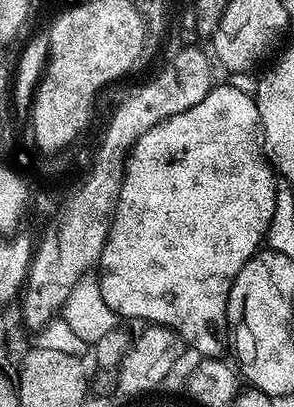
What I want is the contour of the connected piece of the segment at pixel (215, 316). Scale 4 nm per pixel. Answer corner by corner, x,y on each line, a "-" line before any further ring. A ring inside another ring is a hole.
212,86
210,93
193,109
185,109
185,113
177,113
149,129
131,147
126,163
123,164
123,180
119,190
119,199
115,203
115,214
111,216
111,228
99,258
97,278
101,285
101,297
105,297
105,305
113,309
116,317
123,315
127,319
144,319
147,325
171,327
178,332
188,348
196,351
196,356
205,359
223,359
229,351
229,328
227,325
227,302
229,289
241,273
241,265
249,261
255,252
264,246
269,229
269,221
273,221
273,205
275,204
275,181
277,175
273,170
264,150
261,134
259,104
251,99
239,87

